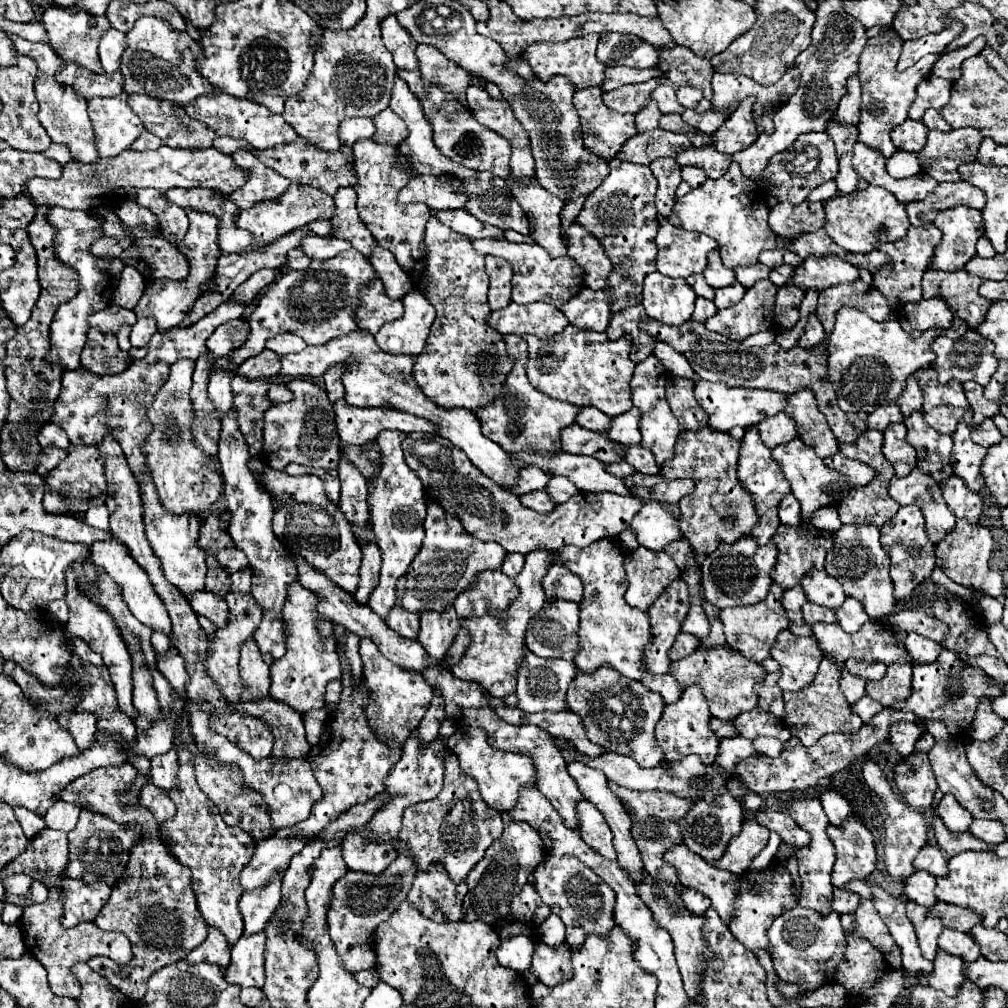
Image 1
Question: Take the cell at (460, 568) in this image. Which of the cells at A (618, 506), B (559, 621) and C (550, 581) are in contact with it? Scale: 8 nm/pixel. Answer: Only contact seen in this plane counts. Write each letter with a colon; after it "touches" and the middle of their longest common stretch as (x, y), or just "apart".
A: touches (465, 528)
B: apart
C: apart

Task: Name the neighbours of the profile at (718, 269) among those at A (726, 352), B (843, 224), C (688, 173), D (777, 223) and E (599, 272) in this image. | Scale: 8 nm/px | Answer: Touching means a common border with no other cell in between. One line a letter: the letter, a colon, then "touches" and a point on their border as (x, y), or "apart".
A: apart
B: apart
C: apart
D: apart
E: apart

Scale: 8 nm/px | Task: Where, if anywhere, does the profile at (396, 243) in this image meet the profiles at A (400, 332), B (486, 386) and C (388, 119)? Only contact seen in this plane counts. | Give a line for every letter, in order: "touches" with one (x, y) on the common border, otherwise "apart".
A: apart
B: touches (422, 241)
C: touches (383, 143)

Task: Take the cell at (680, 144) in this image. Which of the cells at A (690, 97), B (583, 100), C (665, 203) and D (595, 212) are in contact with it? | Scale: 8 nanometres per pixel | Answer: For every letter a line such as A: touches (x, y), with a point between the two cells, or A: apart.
A: apart
B: touches (625, 142)
C: touches (662, 157)
D: touches (631, 162)

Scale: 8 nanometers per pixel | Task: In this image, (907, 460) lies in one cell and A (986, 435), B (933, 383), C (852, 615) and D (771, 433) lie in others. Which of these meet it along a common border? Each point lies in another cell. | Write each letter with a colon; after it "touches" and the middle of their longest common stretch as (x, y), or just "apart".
A: apart
B: apart
C: apart
D: apart

